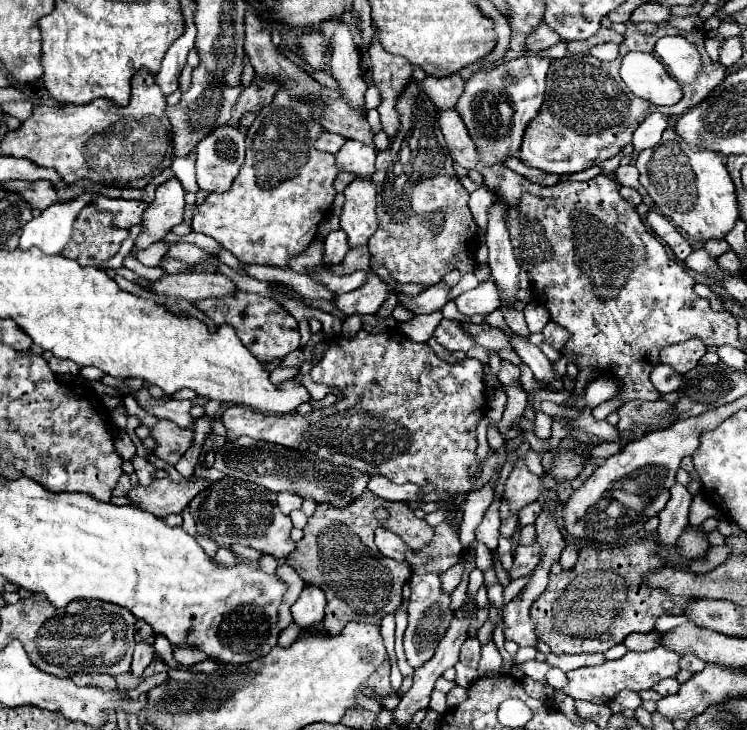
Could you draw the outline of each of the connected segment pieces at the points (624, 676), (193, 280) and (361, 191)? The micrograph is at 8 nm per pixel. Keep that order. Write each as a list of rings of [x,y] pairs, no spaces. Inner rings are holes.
[[[659,646],[647,652],[627,652],[619,660],[607,660],[601,666],[587,666],[587,668],[577,668],[567,672],[569,684],[563,688],[563,692],[575,700],[589,700],[593,704],[603,704],[603,698],[613,700],[613,696],[625,688],[639,692],[655,686],[661,678],[675,676],[679,672],[679,658],[681,654],[667,646]]]
[[[203,272],[203,274],[165,274],[161,280],[153,282],[151,292],[167,294],[185,300],[201,300],[201,298],[225,298],[237,292],[237,286],[231,278],[221,272]]]
[[[355,178],[345,188],[345,206],[341,212],[341,228],[347,234],[350,248],[367,245],[379,228],[377,220],[377,190],[371,178]]]

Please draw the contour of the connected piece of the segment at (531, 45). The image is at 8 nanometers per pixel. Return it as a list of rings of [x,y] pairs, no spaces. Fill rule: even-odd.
[[[539,24],[525,40],[525,50],[527,52],[539,52],[539,50],[547,50],[551,46],[555,46],[557,42],[561,42],[561,38],[557,34],[551,34],[547,24]]]

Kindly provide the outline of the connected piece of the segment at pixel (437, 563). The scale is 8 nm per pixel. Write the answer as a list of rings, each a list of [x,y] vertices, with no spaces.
[[[445,520],[439,526],[435,526],[435,536],[431,544],[427,544],[419,552],[407,550],[403,558],[409,562],[415,574],[441,574],[461,560],[461,550],[463,548],[459,544],[459,526],[453,520]]]

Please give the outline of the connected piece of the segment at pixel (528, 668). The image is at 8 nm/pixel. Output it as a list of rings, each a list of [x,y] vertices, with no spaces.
[[[523,664],[521,668],[523,668],[523,672],[525,672],[529,678],[533,678],[535,682],[537,682],[537,680],[541,680],[541,682],[547,686],[545,676],[547,676],[547,672],[551,670],[551,666],[549,666],[549,664]]]

